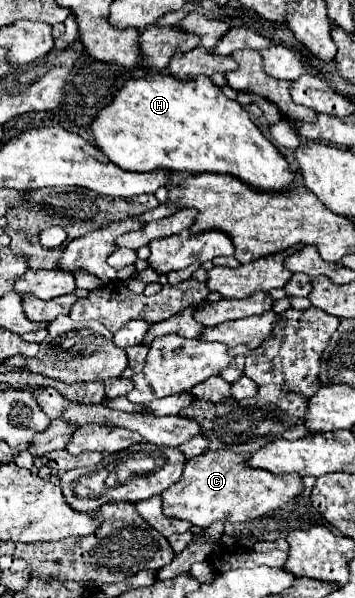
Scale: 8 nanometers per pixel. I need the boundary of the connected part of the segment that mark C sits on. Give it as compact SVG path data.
M232 450L202 452L186 462L182 478L162 492L162 508L168 518L186 520L192 526L208 528L212 522L246 522L260 518L284 502L296 498L304 486L298 474L270 474L266 470L248 468L244 460L248 454L234 454Z

